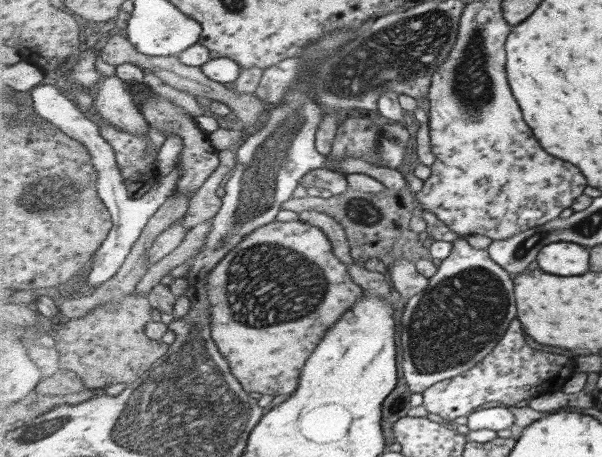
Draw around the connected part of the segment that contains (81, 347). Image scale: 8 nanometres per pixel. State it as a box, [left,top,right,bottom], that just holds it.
[52,292,169,390]

